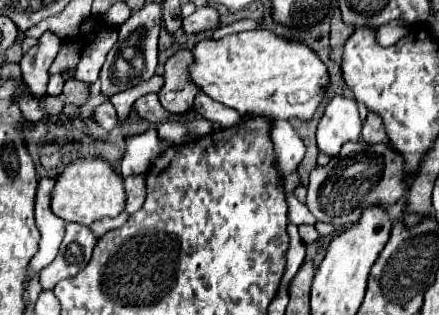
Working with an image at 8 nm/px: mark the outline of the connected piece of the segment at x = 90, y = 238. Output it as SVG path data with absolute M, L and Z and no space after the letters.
M68 223L66 237L62 241L62 247L54 263L50 263L50 267L44 267L40 271L42 289L54 289L58 281L82 271L92 257L94 245L96 245L96 237L90 231L90 227L80 223Z

